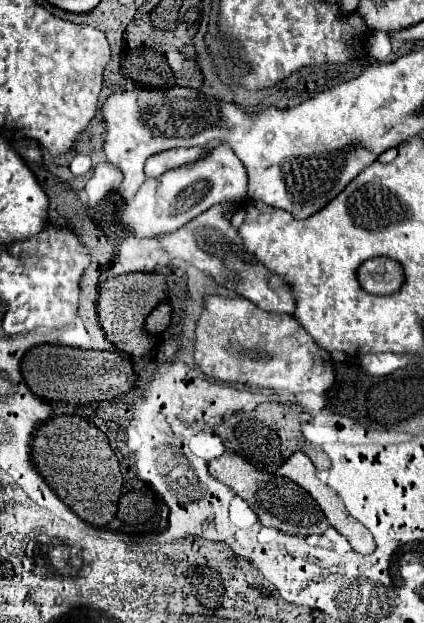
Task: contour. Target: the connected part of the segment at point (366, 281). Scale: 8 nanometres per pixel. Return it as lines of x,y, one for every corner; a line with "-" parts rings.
373,258
361,264
357,272
359,284
369,290
369,294
391,296
403,286
403,266
393,258

